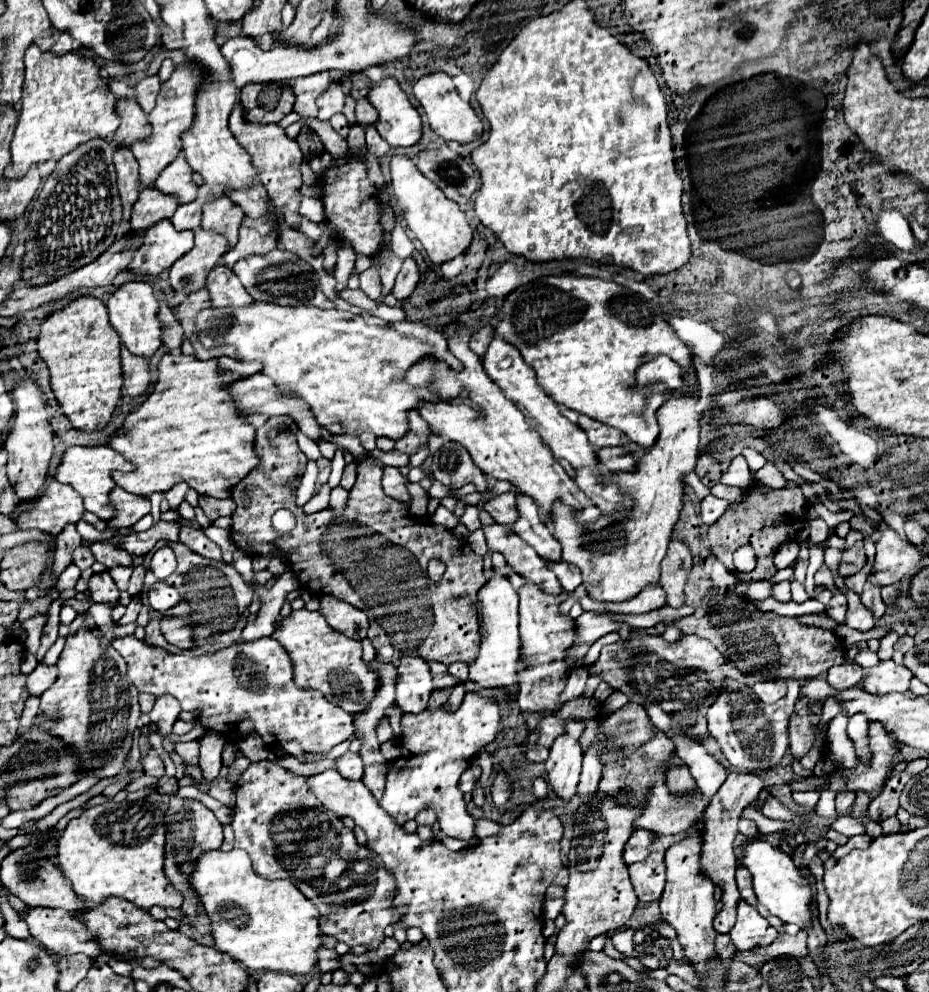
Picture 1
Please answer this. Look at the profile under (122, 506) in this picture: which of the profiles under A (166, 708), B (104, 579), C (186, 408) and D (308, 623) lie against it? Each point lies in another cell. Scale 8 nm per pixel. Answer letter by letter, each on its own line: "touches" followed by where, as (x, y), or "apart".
A: apart
B: apart
C: touches (130, 492)
D: apart

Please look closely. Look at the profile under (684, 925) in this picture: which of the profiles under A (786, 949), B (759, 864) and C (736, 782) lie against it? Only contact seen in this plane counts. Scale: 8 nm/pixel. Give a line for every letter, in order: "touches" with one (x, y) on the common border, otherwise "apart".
A: apart
B: apart
C: touches (701, 861)

